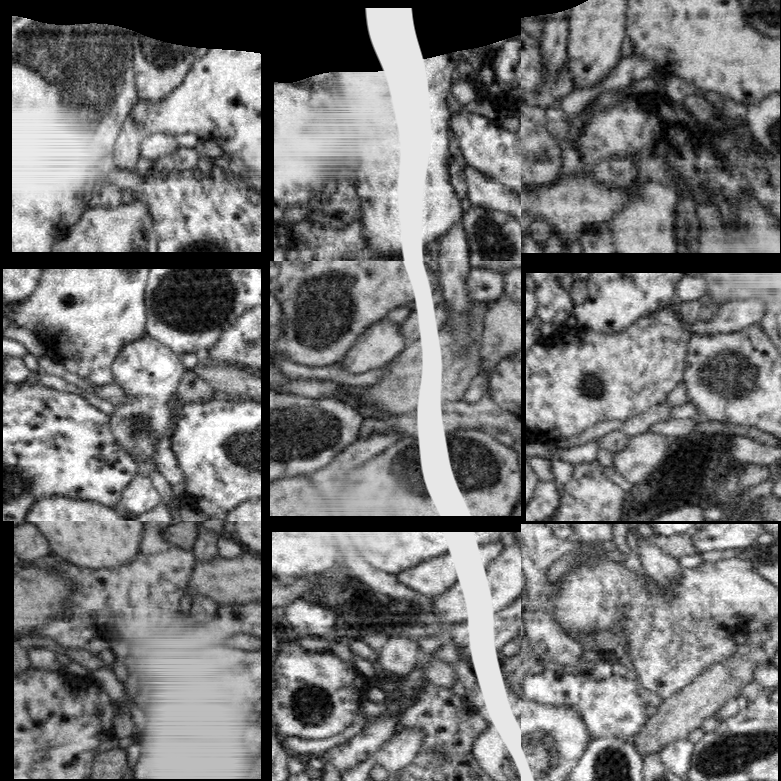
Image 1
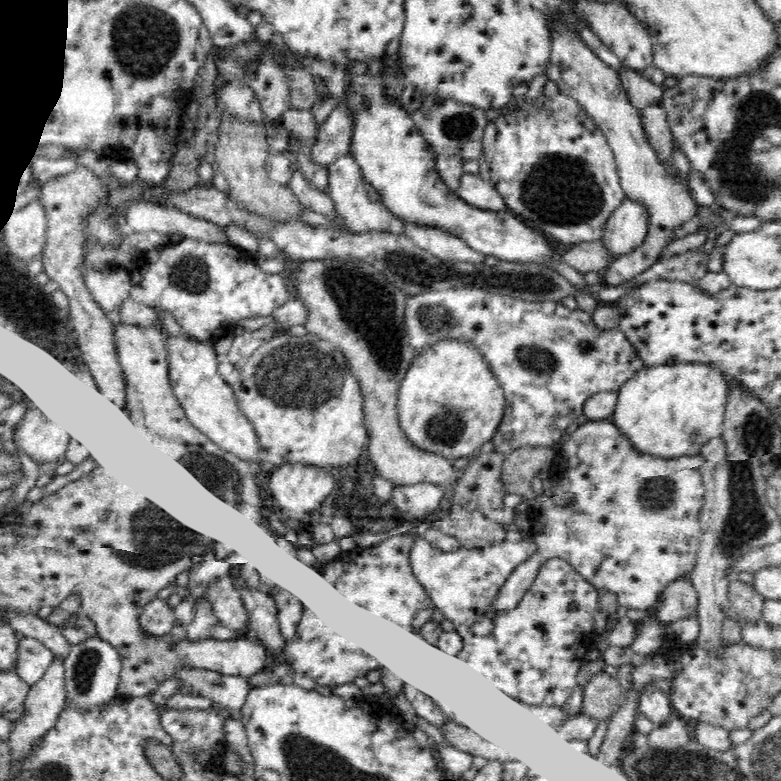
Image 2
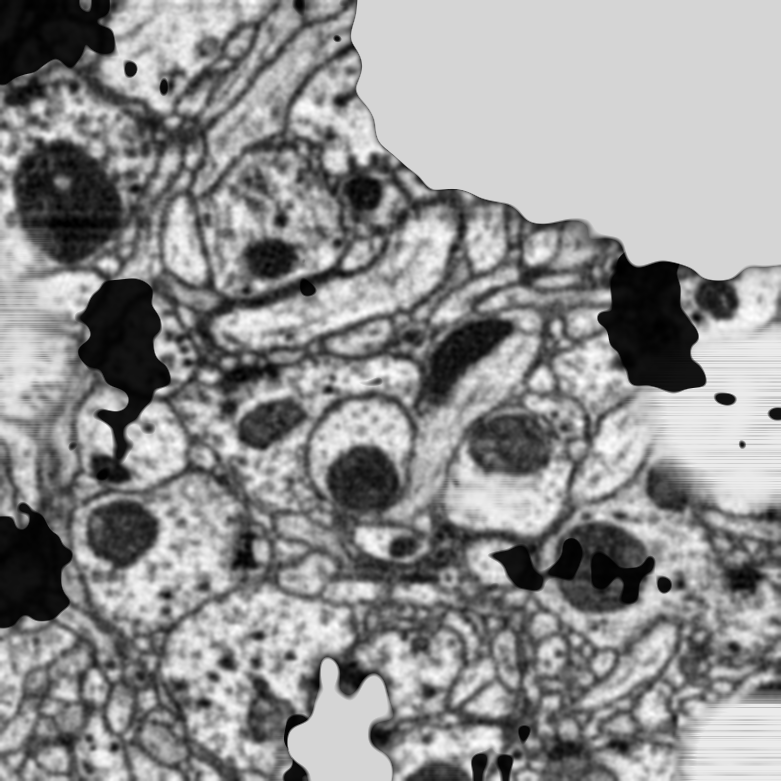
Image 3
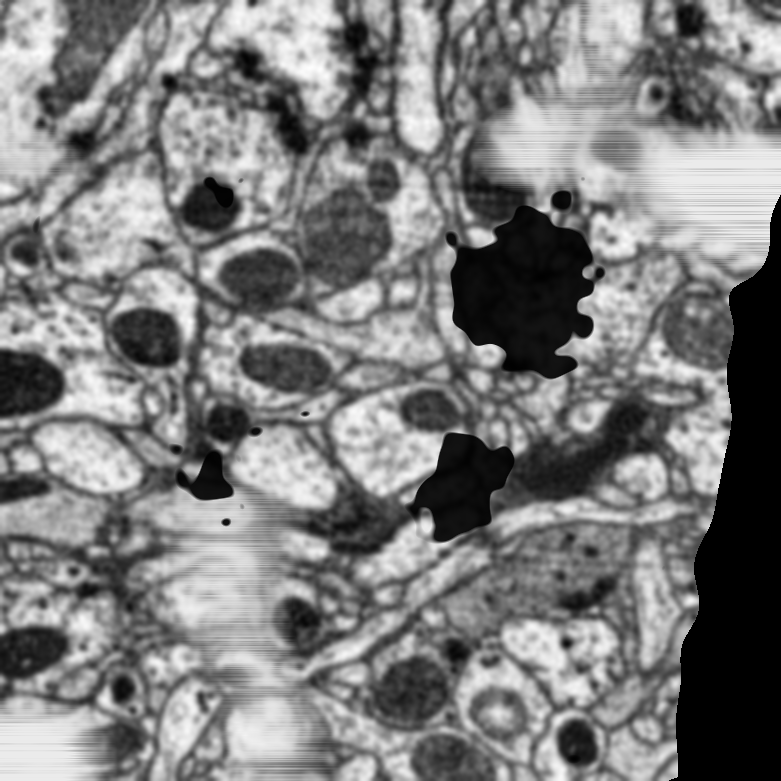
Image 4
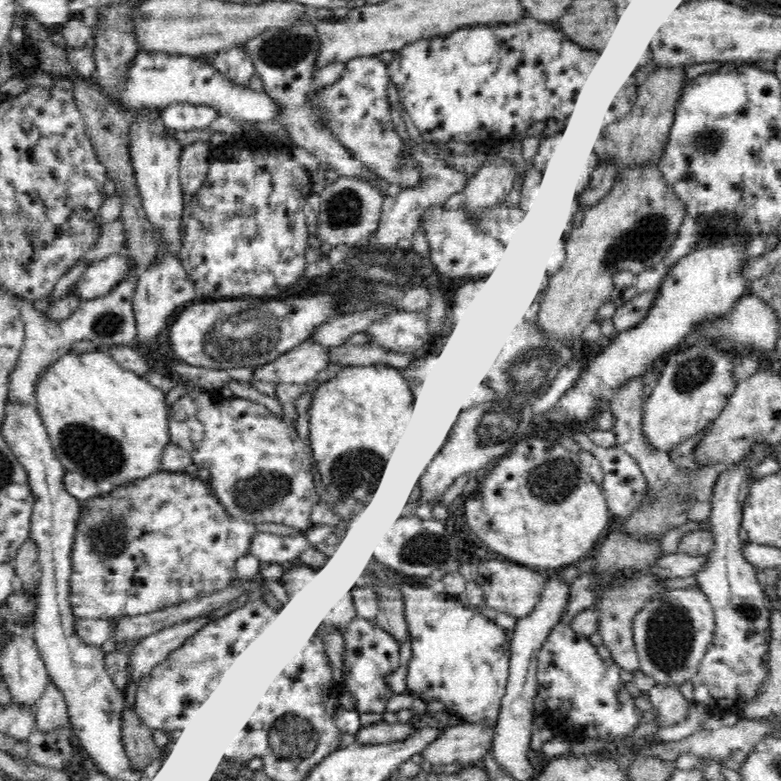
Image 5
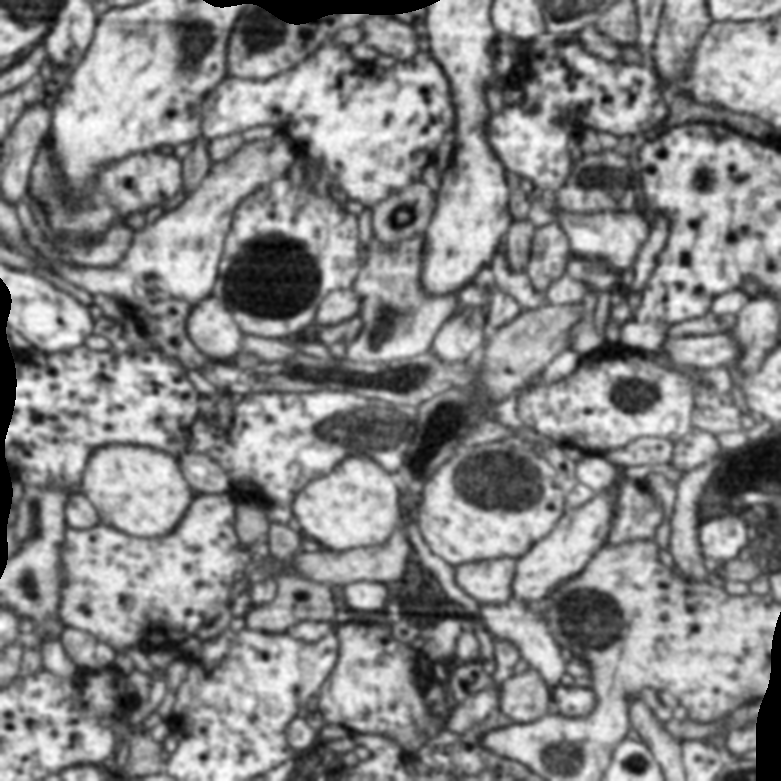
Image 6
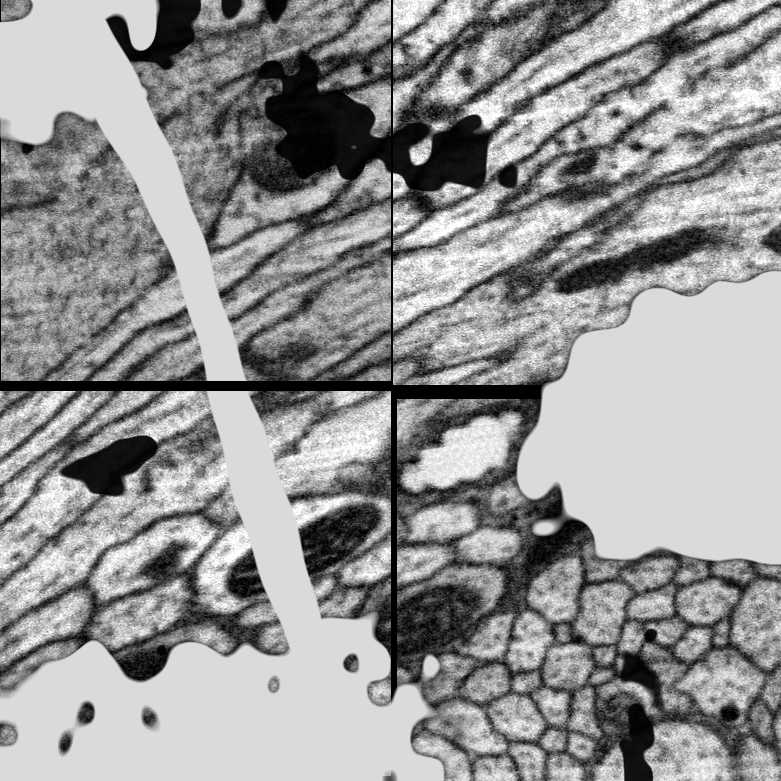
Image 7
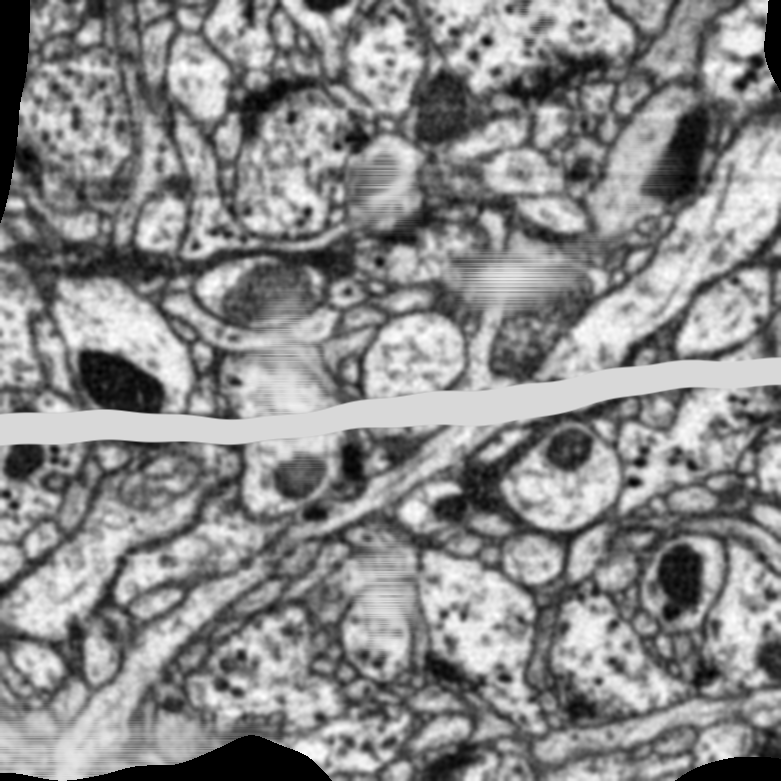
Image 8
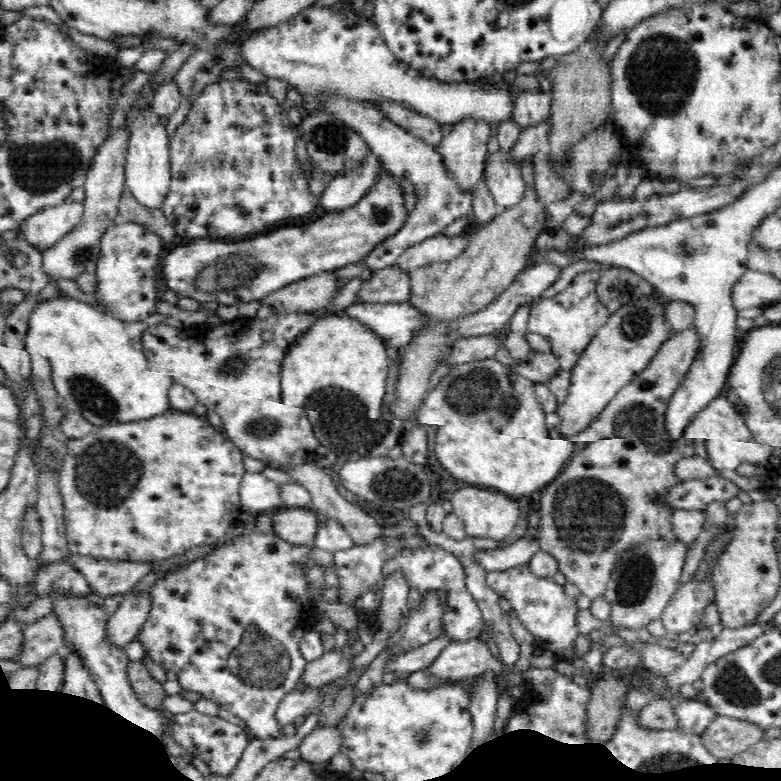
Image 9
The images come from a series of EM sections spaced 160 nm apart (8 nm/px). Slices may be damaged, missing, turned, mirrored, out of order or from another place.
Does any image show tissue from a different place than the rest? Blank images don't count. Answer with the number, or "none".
7

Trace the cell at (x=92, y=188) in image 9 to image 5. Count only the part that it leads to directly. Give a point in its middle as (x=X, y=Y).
(x=111, y=320)

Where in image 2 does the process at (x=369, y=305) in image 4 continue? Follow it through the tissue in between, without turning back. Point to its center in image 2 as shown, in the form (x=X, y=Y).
(x=345, y=187)

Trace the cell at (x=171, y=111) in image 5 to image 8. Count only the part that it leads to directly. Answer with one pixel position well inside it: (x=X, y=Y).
(x=239, y=26)

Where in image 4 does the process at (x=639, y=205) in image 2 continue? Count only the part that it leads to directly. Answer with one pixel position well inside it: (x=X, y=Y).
(x=156, y=319)

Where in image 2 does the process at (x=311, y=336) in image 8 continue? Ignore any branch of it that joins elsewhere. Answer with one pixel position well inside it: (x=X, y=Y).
(x=447, y=247)

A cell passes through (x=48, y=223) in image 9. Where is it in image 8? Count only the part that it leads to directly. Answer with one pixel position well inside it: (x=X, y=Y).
(x=164, y=222)

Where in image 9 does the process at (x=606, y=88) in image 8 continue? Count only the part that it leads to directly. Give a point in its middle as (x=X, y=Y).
(x=530, y=110)

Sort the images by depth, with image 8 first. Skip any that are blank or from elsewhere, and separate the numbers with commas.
8, 5, 9, 3, 2, 6, 1, 4

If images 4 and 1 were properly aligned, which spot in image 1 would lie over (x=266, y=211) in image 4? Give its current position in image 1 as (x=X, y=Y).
(x=245, y=287)

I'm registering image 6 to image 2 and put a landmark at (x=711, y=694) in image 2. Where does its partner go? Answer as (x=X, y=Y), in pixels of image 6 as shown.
(x=34, y=751)

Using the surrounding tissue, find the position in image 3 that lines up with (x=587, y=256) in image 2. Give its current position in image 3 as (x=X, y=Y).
(x=234, y=308)

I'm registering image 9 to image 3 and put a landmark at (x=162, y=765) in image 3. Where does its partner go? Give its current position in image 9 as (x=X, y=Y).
(x=146, y=702)

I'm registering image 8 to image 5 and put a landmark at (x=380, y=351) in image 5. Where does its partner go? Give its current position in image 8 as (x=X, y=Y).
(x=428, y=301)

